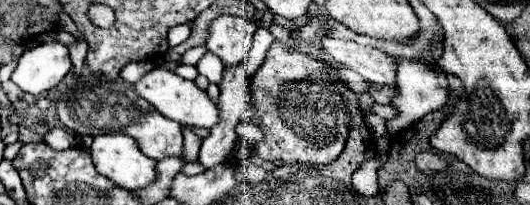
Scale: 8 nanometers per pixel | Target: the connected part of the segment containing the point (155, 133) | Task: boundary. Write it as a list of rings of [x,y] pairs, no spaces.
[[[90,80],[90,82],[80,82],[68,88],[66,94],[58,100],[58,118],[60,122],[74,130],[76,134],[84,136],[98,136],[98,134],[114,134],[114,132],[124,132],[132,136],[140,150],[150,156],[152,160],[164,160],[164,158],[180,158],[182,160],[182,170],[180,174],[194,176],[198,174],[198,162],[190,162],[182,154],[182,132],[180,124],[162,116],[150,102],[144,98],[138,98],[136,90],[126,84],[126,82],[116,82],[116,80]]]

